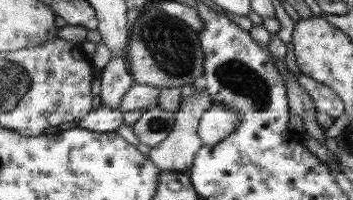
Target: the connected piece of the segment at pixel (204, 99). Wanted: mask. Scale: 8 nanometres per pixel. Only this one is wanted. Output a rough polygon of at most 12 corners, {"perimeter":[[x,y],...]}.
{"perimeter":[[197,87],[174,113],[173,130],[148,154],[160,169],[189,172],[212,104]]}

